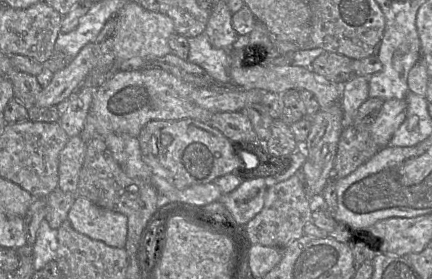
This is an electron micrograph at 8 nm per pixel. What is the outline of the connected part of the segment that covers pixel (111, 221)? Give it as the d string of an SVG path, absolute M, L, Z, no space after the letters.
M76 196L67 220L72 228L93 240L114 248L124 248L127 237L127 217L93 204L89 199Z

